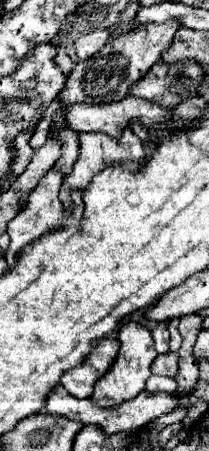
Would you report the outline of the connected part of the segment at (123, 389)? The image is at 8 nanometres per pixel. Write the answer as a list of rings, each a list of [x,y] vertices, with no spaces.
[[[128,320],[120,326],[118,330],[118,342],[120,342],[120,350],[118,350],[118,356],[116,360],[112,362],[112,366],[108,368],[108,372],[98,378],[98,382],[94,384],[94,392],[92,392],[92,400],[98,404],[98,406],[116,406],[128,398],[134,398],[138,396],[140,390],[144,390],[144,384],[146,380],[150,378],[150,366],[156,358],[156,350],[154,350],[154,342],[152,342],[152,336],[150,336],[150,330],[140,324],[140,322],[134,322],[134,320]]]

